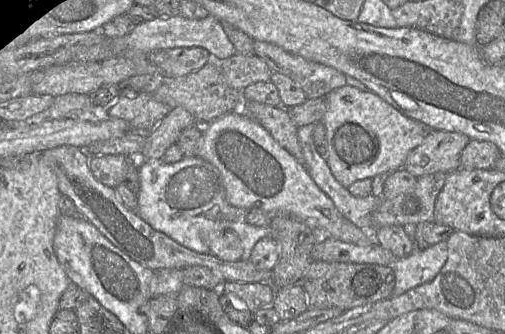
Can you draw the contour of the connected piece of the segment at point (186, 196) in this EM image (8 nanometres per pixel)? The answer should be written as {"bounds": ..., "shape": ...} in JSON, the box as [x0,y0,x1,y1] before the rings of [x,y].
{"bounds":[137,156,270,261],"shape":[[[199,156],[184,157],[171,164],[162,159],[148,160],[138,164],[138,171],[137,213],[154,230],[164,233],[185,248],[209,254],[209,233],[232,230],[243,247],[241,260],[248,261],[256,243],[270,236],[269,227],[248,224],[248,211],[228,203],[220,172]]]}

